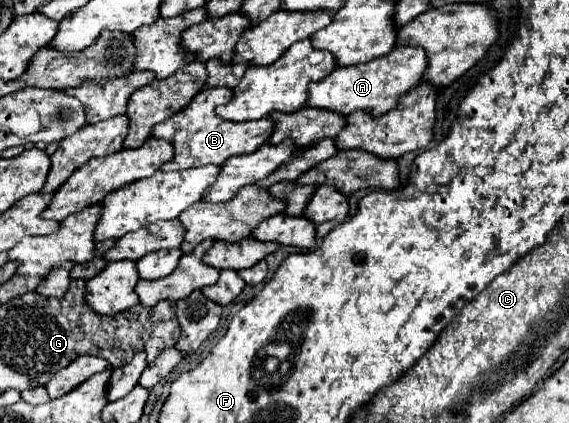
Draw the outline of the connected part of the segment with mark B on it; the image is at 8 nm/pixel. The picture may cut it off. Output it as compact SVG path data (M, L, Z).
M205 87L191 99L187 107L183 107L179 113L169 117L169 121L163 121L151 129L149 137L167 139L173 143L173 149L175 149L173 159L165 163L161 171L183 171L183 169L201 167L201 165L223 165L229 157L253 153L263 143L267 143L267 139L271 137L275 129L275 123L269 121L267 117L257 121L235 123L215 115L215 107L225 105L231 99L233 99L233 91L229 87Z

